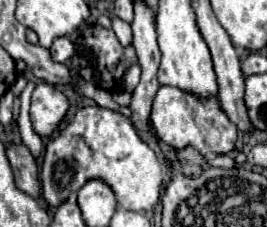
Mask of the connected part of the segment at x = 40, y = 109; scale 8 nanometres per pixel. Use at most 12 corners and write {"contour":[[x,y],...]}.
{"contour":[[48,83],[32,93],[30,119],[50,137],[68,113],[68,97]]}

